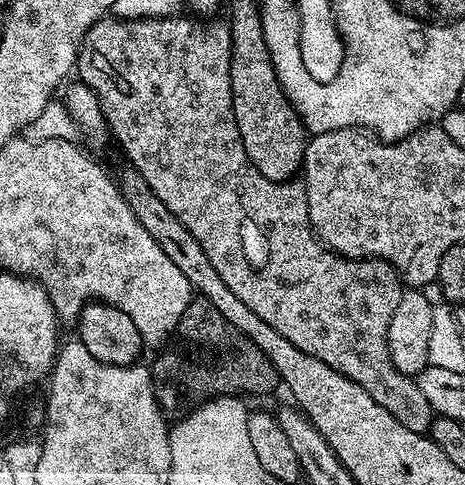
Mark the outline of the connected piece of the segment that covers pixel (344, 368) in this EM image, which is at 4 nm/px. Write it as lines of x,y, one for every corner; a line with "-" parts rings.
107,17
100,20
96,25
92,25
92,29
88,29
88,33
82,38
76,64
77,78
96,93
102,106
102,116
106,118
107,128
112,137
114,135
119,145
126,150
126,155
130,158
129,166
137,171
140,177
144,177
144,181
148,181
152,193
156,193
156,197
160,197
160,201
164,201
164,205
168,205
168,209
180,221
180,225
184,225
184,229
188,229
188,233
192,233
192,237
196,237
196,241
200,241
200,249
204,249
204,253
208,253
208,261
212,261
212,269
216,269
216,273
220,273
220,281
224,281
224,285
228,285
228,289
232,289
232,293
236,293
236,297
240,297
240,301
244,301
244,305
248,305
248,309
252,309
252,313
256,313
256,317
260,317
260,321
268,321
268,325
272,325
272,329
276,329
276,333
288,337
288,341
292,341
292,345
296,345
296,349
324,361
324,365
336,369
336,373
356,381
356,385
360,385
360,389
364,389
364,393
368,393
368,397
372,397
372,401
376,401
376,405
384,405
384,409
388,409
388,413
392,413
392,417
396,417
396,421
400,421
400,425
412,429
412,433
427,434
436,418
432,405
428,401
428,397
424,397
424,393
420,393
417,382
411,376
400,373
400,369
396,369
396,365
392,365
390,360
388,325
392,325
392,313
396,313
396,305
400,305
400,297
404,290
404,284
398,278
397,271
391,263
386,263
383,259
347,259
346,256
337,255
335,251
327,249
318,242
314,228
310,225
305,186
298,181
273,183
254,168
240,141
240,133
234,116
234,98
230,88
229,26
225,22
210,23
214,21
199,21
194,17
182,18
120,19

